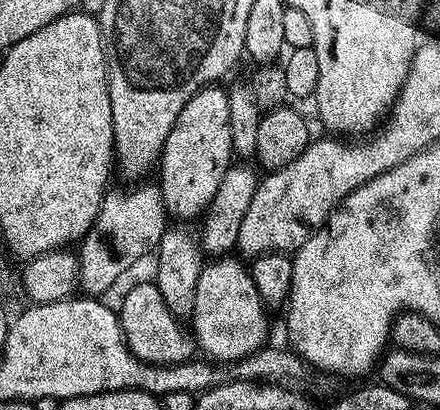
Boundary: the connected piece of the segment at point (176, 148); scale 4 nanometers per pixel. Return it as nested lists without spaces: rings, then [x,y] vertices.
[[[214,84],[204,86],[191,100],[187,100],[187,108],[179,112],[179,120],[175,120],[175,128],[171,128],[171,136],[167,136],[165,147],[161,150],[159,159],[159,169],[161,168],[161,178],[159,185],[161,195],[165,201],[165,209],[170,215],[173,214],[177,220],[193,220],[196,216],[204,215],[209,209],[211,200],[215,196],[215,191],[219,188],[219,180],[229,171],[231,163],[235,158],[235,151],[231,144],[231,116],[227,109],[228,93],[224,89],[220,90],[220,85]]]

